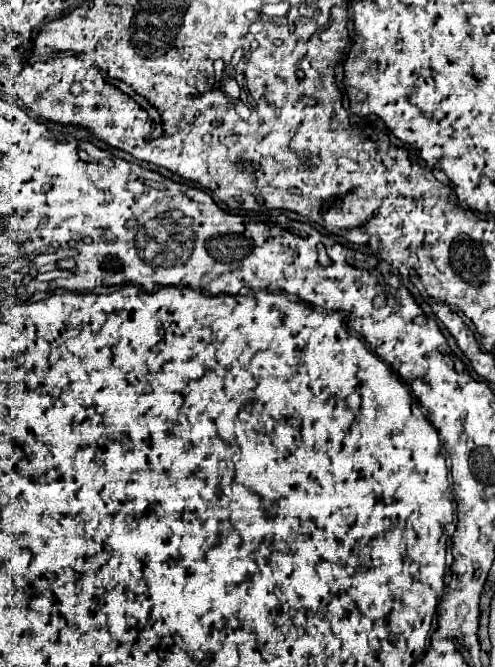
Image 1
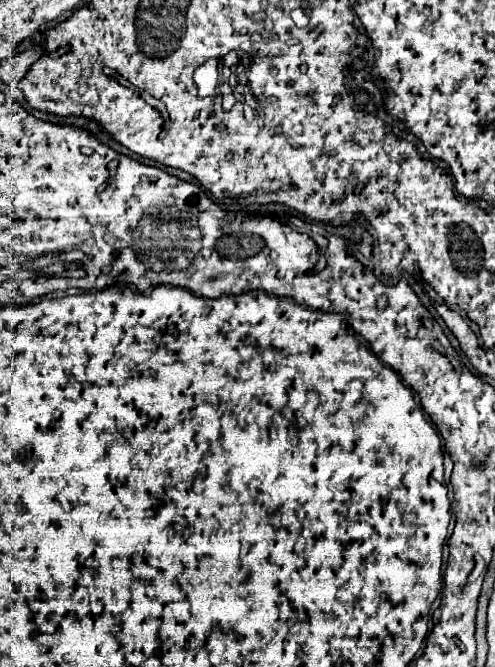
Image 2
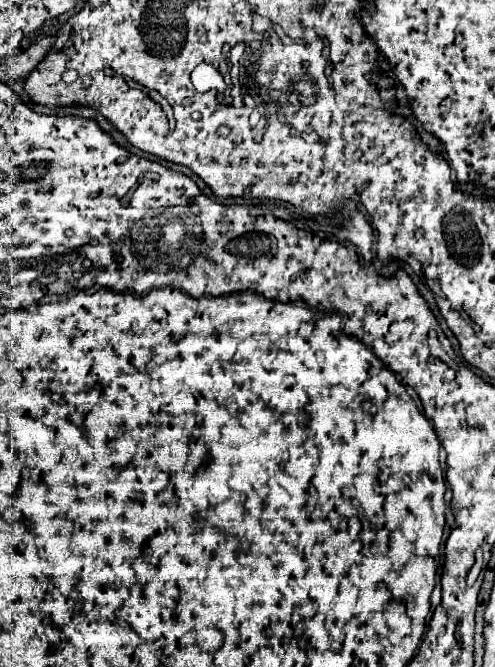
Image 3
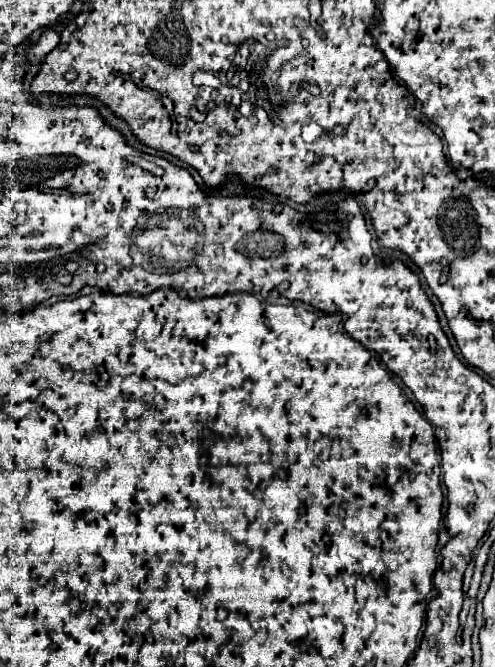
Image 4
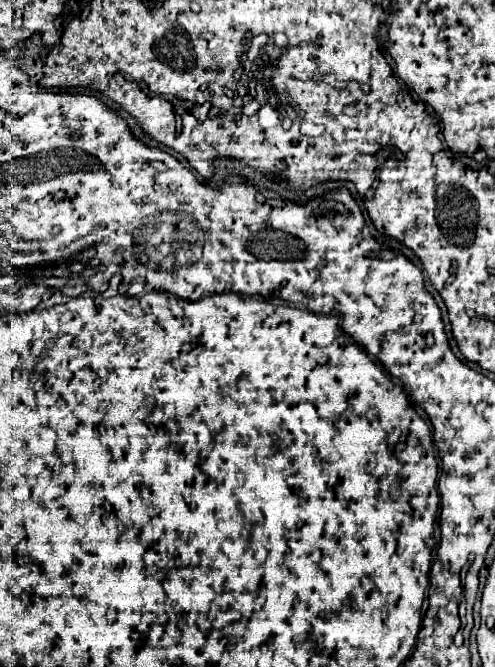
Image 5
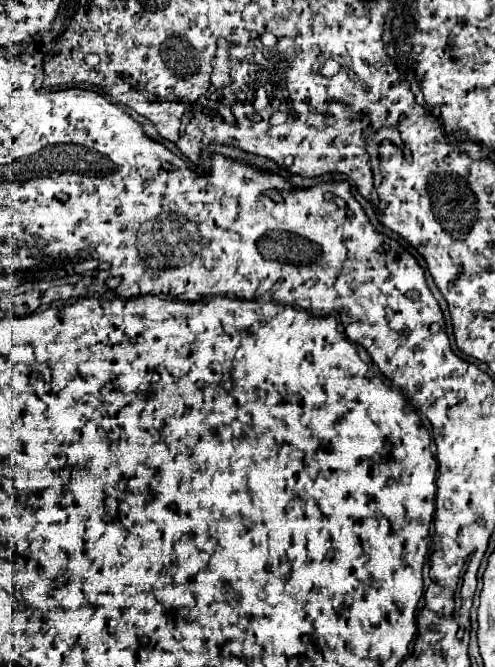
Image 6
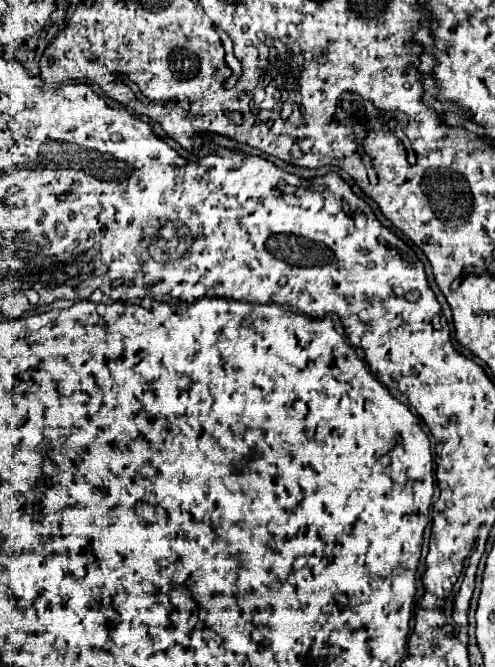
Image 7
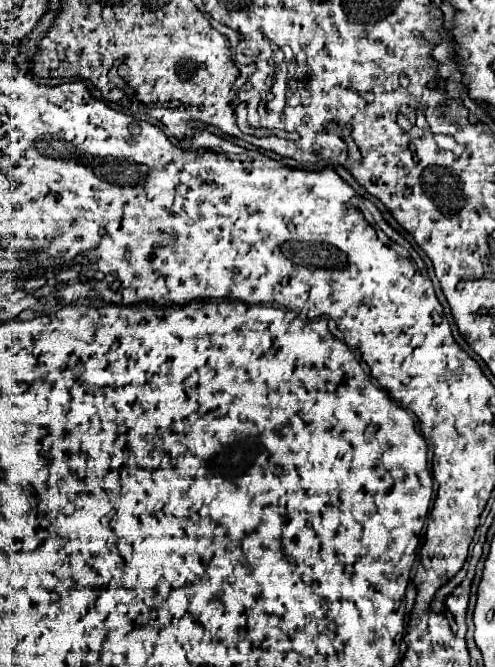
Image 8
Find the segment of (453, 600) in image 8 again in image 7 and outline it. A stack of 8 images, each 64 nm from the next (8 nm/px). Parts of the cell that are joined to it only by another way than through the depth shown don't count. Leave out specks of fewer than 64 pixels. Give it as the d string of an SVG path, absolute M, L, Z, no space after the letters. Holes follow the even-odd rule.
M464 580L462 584L464 588L458 592L454 604L456 604L456 612L464 612L464 624L468 624L468 606L470 606L470 596L472 596L472 590L474 590L474 580Z

